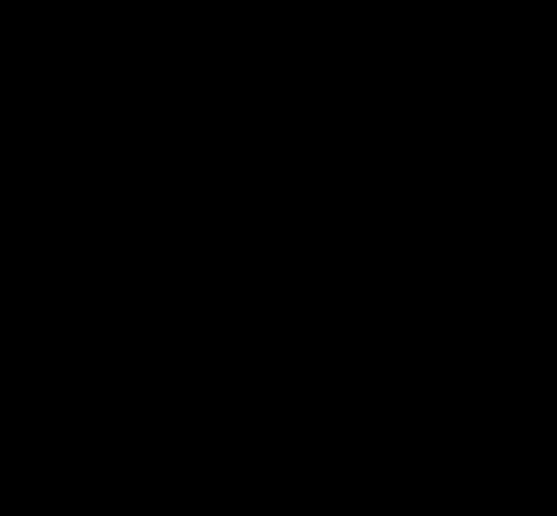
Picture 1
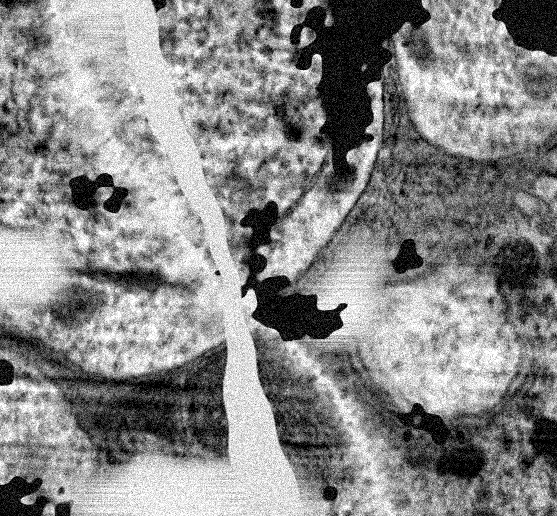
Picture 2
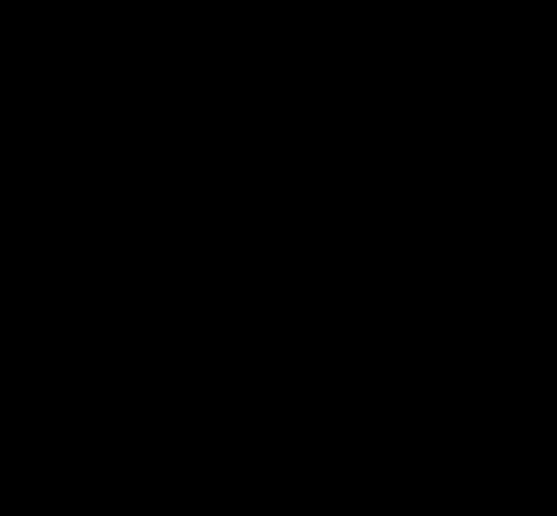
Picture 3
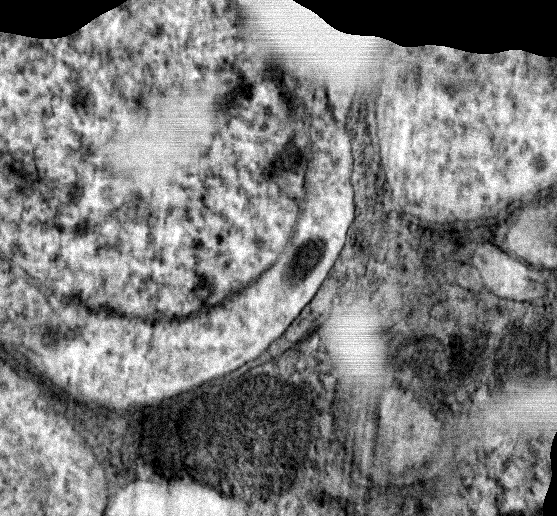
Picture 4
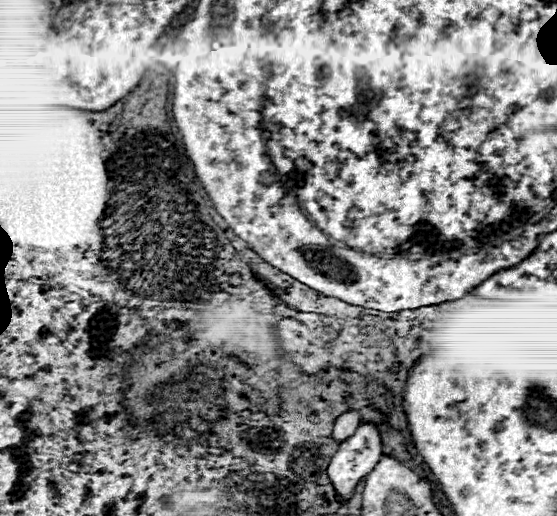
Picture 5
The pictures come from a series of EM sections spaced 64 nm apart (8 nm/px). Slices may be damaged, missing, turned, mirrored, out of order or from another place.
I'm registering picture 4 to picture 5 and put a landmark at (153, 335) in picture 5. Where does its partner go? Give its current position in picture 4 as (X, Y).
(344, 453)

